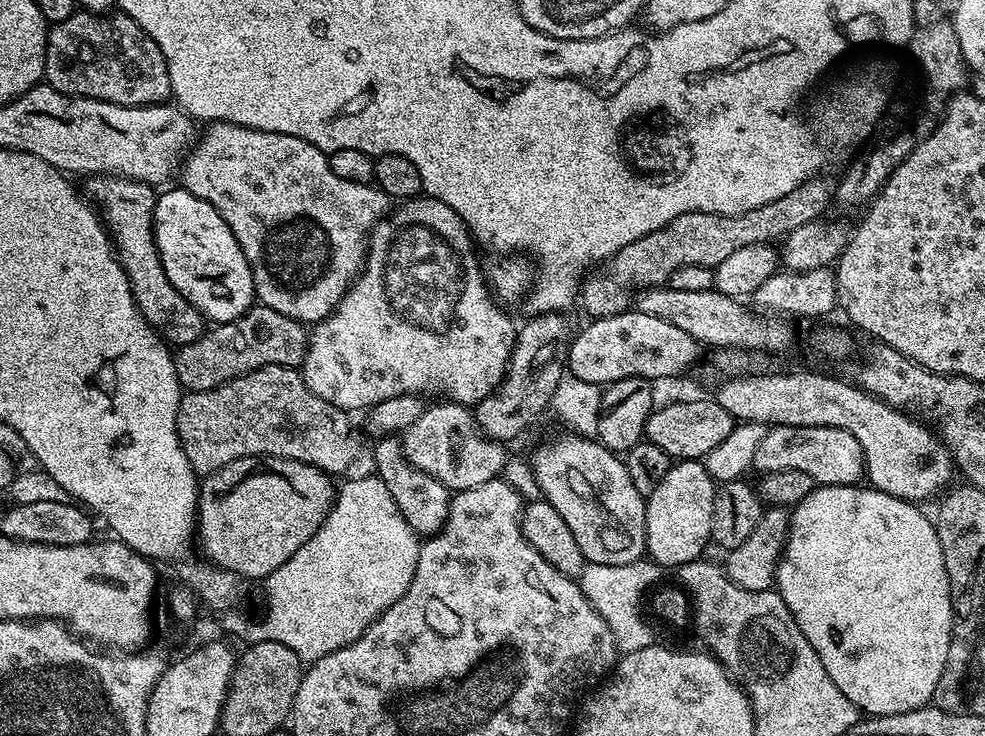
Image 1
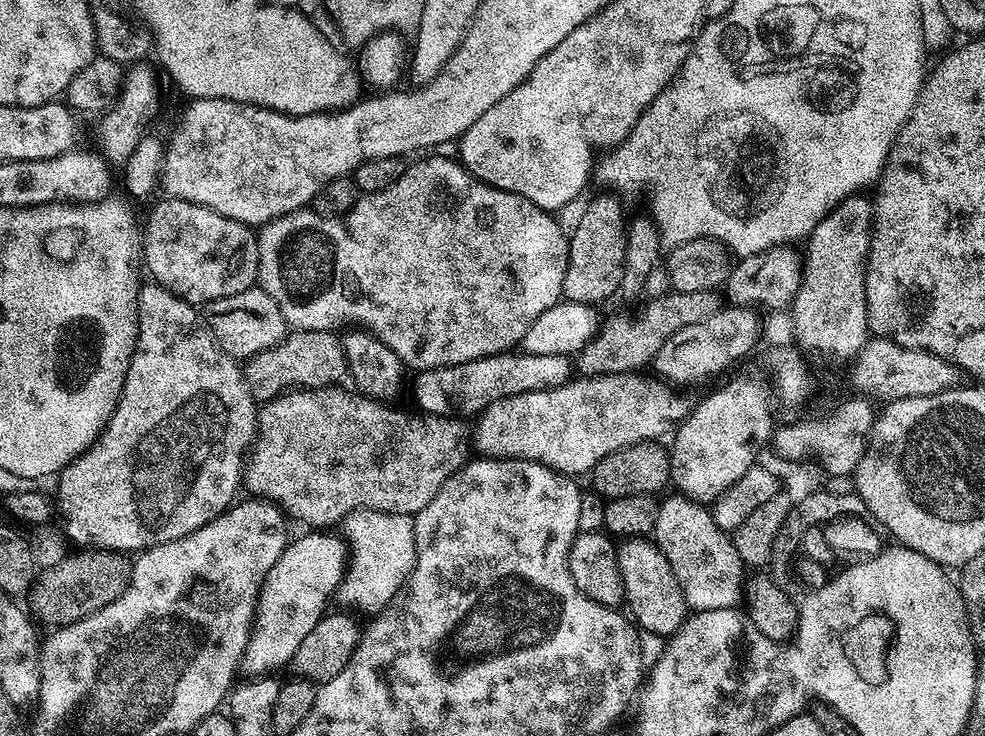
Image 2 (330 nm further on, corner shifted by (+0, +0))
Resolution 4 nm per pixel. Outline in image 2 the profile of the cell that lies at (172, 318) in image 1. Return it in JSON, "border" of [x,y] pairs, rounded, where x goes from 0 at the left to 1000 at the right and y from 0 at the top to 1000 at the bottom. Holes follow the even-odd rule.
{"border":[[[262,389],[254,390],[249,397],[234,399],[229,405],[214,408],[209,414],[209,444],[219,461],[220,470],[241,492],[247,492],[278,470],[290,455],[286,421],[282,421],[278,405],[274,405],[274,399],[270,399]]]}

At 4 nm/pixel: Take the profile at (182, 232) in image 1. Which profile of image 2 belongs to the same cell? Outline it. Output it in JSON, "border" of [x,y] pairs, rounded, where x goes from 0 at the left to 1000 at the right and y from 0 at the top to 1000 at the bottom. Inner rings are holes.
{"border":[[[188,272],[163,273],[144,304],[144,359],[157,385],[196,416],[249,397],[261,385],[261,317],[253,306]]]}

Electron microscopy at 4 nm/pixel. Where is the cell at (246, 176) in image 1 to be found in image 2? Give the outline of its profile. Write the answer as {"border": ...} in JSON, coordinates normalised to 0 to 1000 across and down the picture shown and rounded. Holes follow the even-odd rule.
{"border":[[[447,209],[436,211],[439,212],[436,217],[426,217],[423,223],[415,221],[400,253],[366,265],[361,279],[349,293],[328,293],[317,287],[316,281],[304,283],[302,288],[278,296],[263,311],[260,323],[262,390],[278,405],[282,421],[286,421],[289,442],[306,451],[369,448],[392,465],[392,470],[396,470],[396,476],[400,476],[400,481],[404,481],[406,490],[415,501],[460,500],[463,495],[487,489],[490,484],[507,484],[523,474],[534,448],[538,448],[538,438],[542,438],[546,427],[554,427],[558,416],[570,412],[573,401],[571,383],[575,378],[577,360],[578,317],[569,311],[565,295],[526,264],[490,250],[462,216],[454,217],[451,212],[443,211]]]}

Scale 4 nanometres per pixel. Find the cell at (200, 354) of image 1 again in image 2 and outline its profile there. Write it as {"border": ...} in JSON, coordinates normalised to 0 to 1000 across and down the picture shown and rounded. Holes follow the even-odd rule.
{"border":[[[296,448],[278,470],[274,470],[270,476],[266,476],[247,490],[246,504],[256,542],[261,546],[271,546],[277,543],[279,538],[283,538],[284,534],[296,529],[335,527],[344,523],[348,518],[345,515],[350,515],[353,511],[353,488],[349,480],[349,463],[341,451],[328,451],[327,448],[306,451],[304,448]]]}

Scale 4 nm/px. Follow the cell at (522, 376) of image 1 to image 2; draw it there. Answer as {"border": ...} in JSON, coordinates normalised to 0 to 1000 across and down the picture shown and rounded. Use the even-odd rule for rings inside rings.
{"border":[[[613,264],[617,266],[605,266],[597,279],[593,283],[593,289],[589,293],[589,300],[585,304],[585,311],[580,311],[577,323],[577,360],[575,361],[575,378],[571,383],[571,394],[573,395],[572,406],[578,408],[579,410],[587,410],[588,413],[599,413],[602,416],[609,416],[612,408],[617,408],[622,401],[623,404],[629,395],[629,385],[631,383],[632,375],[632,356],[636,351],[636,323],[638,318],[638,304],[636,298],[634,299],[634,283],[628,277],[626,268],[621,264]]]}

